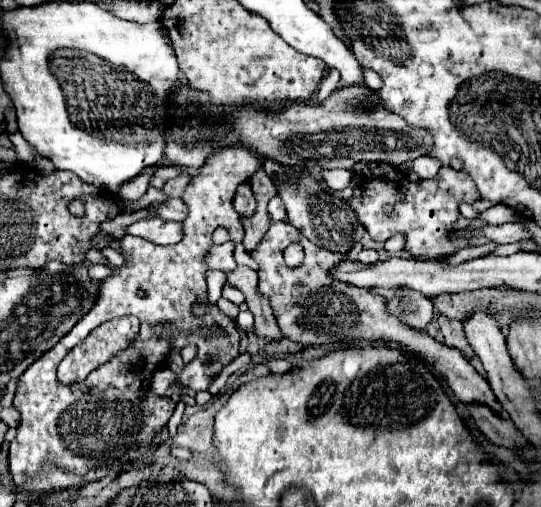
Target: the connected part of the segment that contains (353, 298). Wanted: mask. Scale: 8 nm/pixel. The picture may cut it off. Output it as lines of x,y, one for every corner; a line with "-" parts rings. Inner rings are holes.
271,219
263,241
249,253
251,259
259,265
259,285
257,291
269,297
271,309
275,313
277,325
283,337
301,343
301,345
333,345
333,343
359,343
359,341
385,341
385,343
399,343
405,347
407,353
425,361
435,375
445,379
449,389
455,397
463,403
483,403
489,405
495,413
501,413
501,405
497,403
487,379
483,379
469,361
461,355
461,351
451,349
433,337
401,323
387,307
385,297
377,295
371,289
355,287
349,283
335,281
331,277
331,269
345,257
343,253
333,253
329,249
317,247
309,243
293,225
285,221
-
291,241
299,241
305,249
305,261
289,269
283,261
283,251

